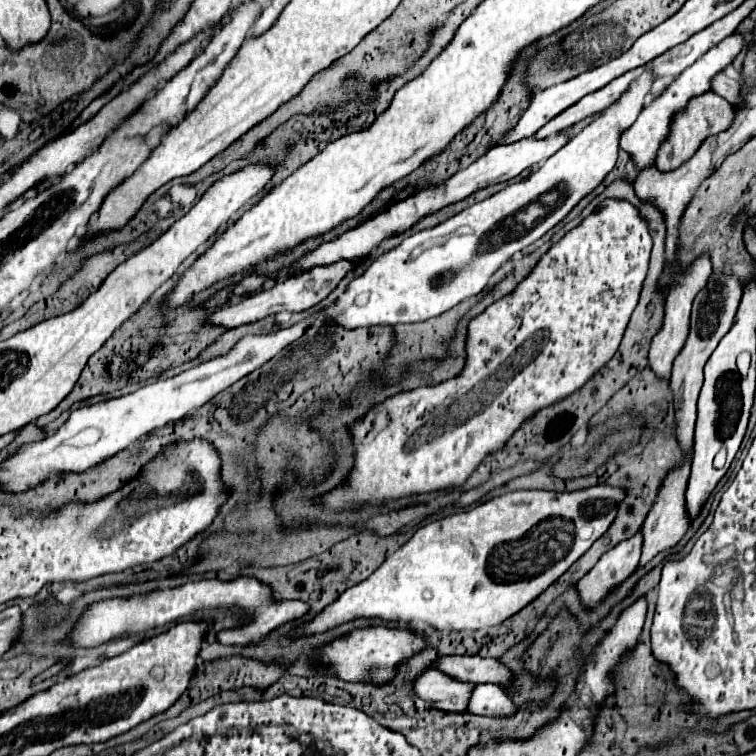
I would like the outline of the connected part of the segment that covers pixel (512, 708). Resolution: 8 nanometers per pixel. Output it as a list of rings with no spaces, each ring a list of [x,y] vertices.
[[[486,683],[474,687],[474,695],[470,699],[468,711],[486,717],[512,717],[518,711],[518,707],[498,685]]]

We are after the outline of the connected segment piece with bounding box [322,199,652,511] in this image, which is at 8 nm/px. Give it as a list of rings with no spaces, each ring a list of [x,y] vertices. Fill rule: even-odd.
[[[606,199],[602,209],[598,209],[594,215],[588,215],[582,225],[578,225],[576,229],[572,229],[570,233],[564,235],[564,239],[560,243],[556,243],[536,265],[536,269],[516,287],[516,291],[508,297],[502,297],[500,301],[496,301],[494,305],[490,305],[482,315],[478,315],[476,319],[470,321],[468,325],[468,363],[462,371],[460,377],[454,377],[450,381],[444,381],[440,385],[434,387],[420,387],[408,393],[400,393],[392,399],[386,399],[382,405],[378,405],[374,411],[370,411],[360,423],[356,423],[352,427],[352,435],[354,435],[354,447],[356,447],[356,467],[350,473],[348,483],[344,483],[342,487],[334,489],[334,493],[330,491],[328,495],[322,497],[322,501],[326,505],[330,505],[334,511],[344,511],[348,507],[354,509],[356,503],[366,503],[366,501],[376,501],[376,503],[384,503],[384,501],[394,501],[394,499],[402,499],[402,497],[410,497],[410,495],[418,495],[418,493],[428,493],[428,491],[436,491],[436,489],[444,489],[450,485],[460,485],[466,481],[466,477],[478,467],[478,463],[494,453],[496,449],[500,449],[504,445],[506,439],[510,439],[510,433],[514,433],[514,429],[518,429],[518,425],[522,425],[522,421],[526,421],[528,417],[532,417],[538,409],[544,409],[552,403],[556,403],[560,397],[568,397],[570,393],[578,391],[598,369],[602,369],[602,365],[606,365],[606,361],[610,361],[610,357],[618,351],[618,345],[622,341],[622,333],[626,331],[628,319],[638,303],[640,291],[642,291],[642,281],[646,277],[648,271],[648,257],[650,257],[650,249],[652,249],[652,237],[648,233],[646,221],[638,215],[638,211],[628,203],[628,201],[616,201],[616,199]],[[430,423],[432,431],[430,431],[430,441],[418,443],[414,437],[420,433],[422,427],[426,427]]]

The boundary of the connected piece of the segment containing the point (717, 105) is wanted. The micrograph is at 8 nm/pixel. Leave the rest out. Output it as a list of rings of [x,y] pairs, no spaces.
[[[704,93],[702,97],[696,97],[694,101],[690,101],[686,113],[680,113],[678,117],[674,117],[674,125],[670,127],[670,137],[666,139],[666,145],[658,151],[658,171],[674,171],[678,169],[682,163],[686,163],[696,151],[698,147],[712,135],[718,135],[722,131],[726,131],[734,121],[734,109],[732,105],[718,97],[716,93]]]

